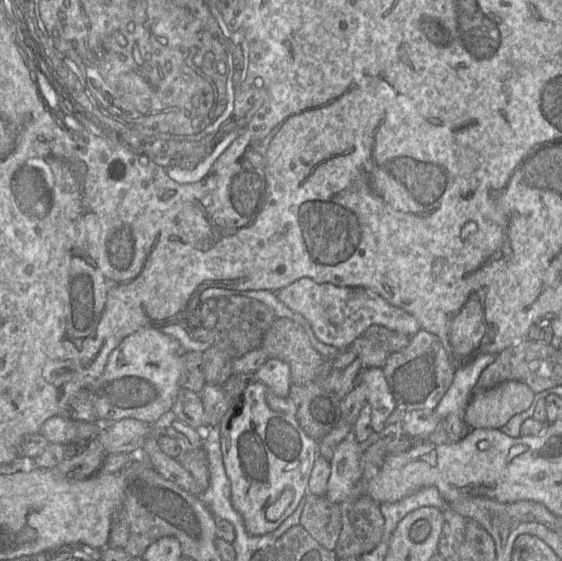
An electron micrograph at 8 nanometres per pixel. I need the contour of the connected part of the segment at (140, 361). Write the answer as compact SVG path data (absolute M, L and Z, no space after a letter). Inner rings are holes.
M146 327L126 336L110 353L102 375L85 389L101 424L133 418L153 425L171 410L181 388L183 354L187 352L174 337L159 328Z

